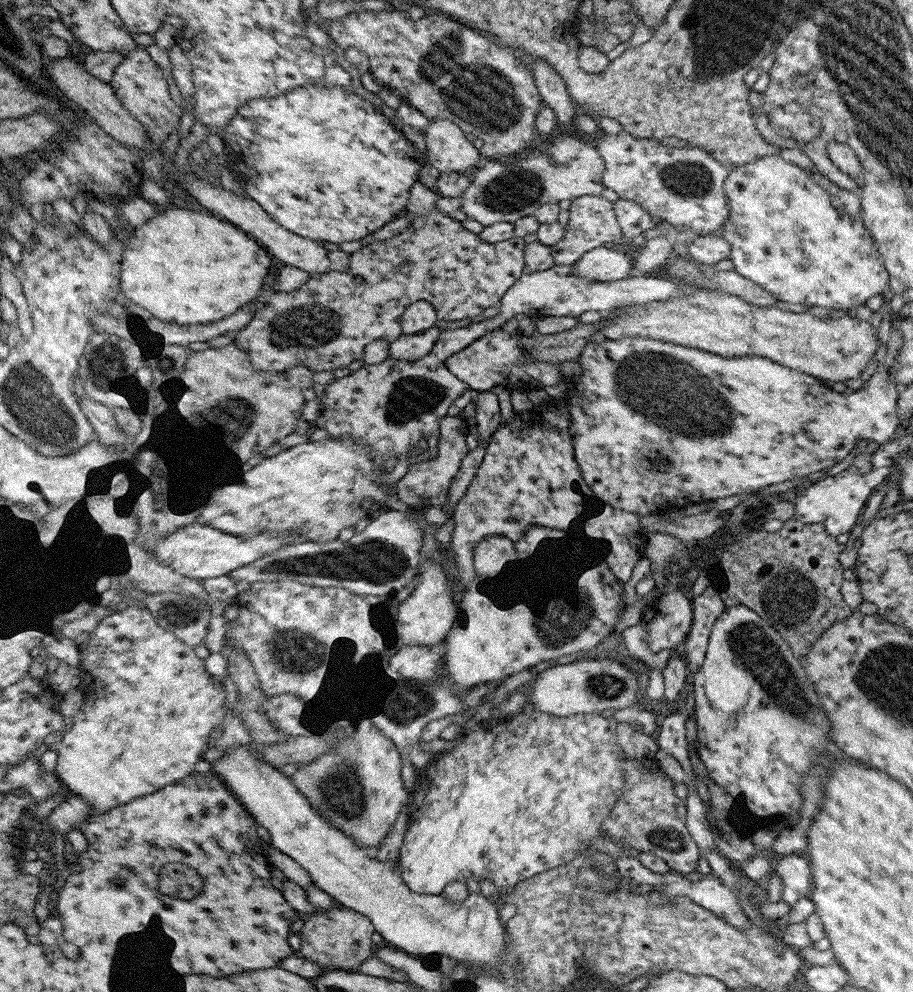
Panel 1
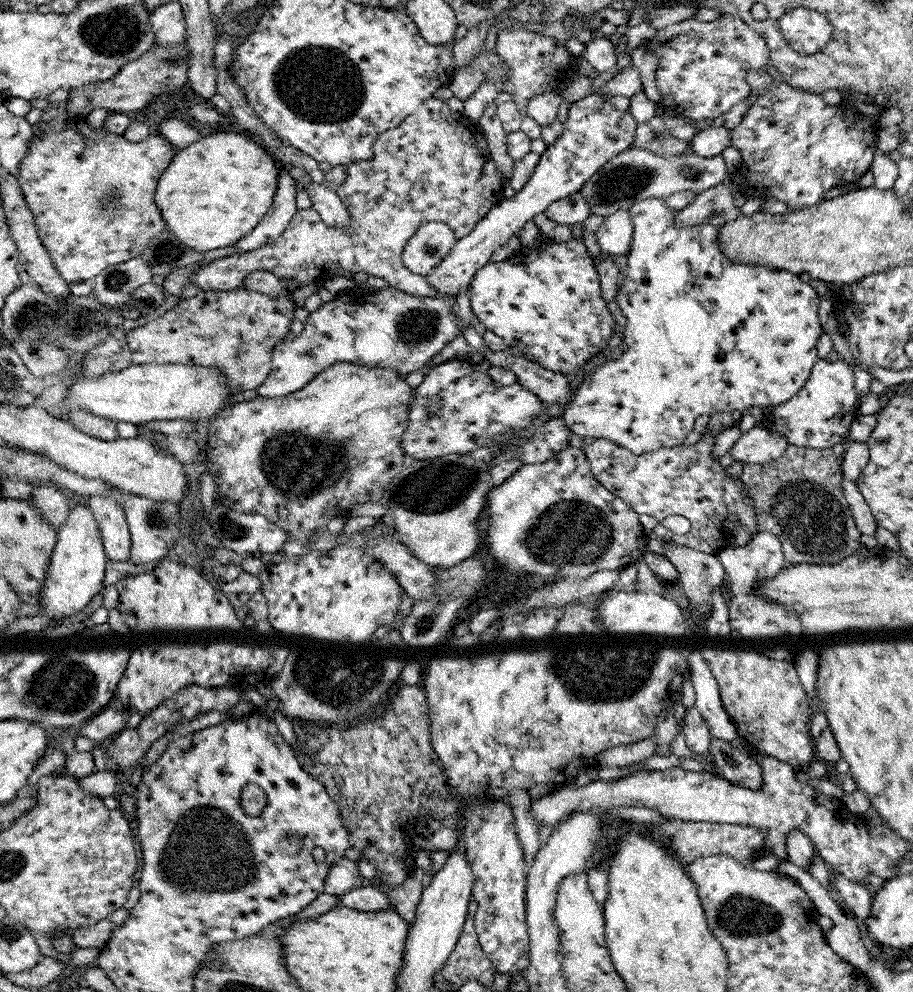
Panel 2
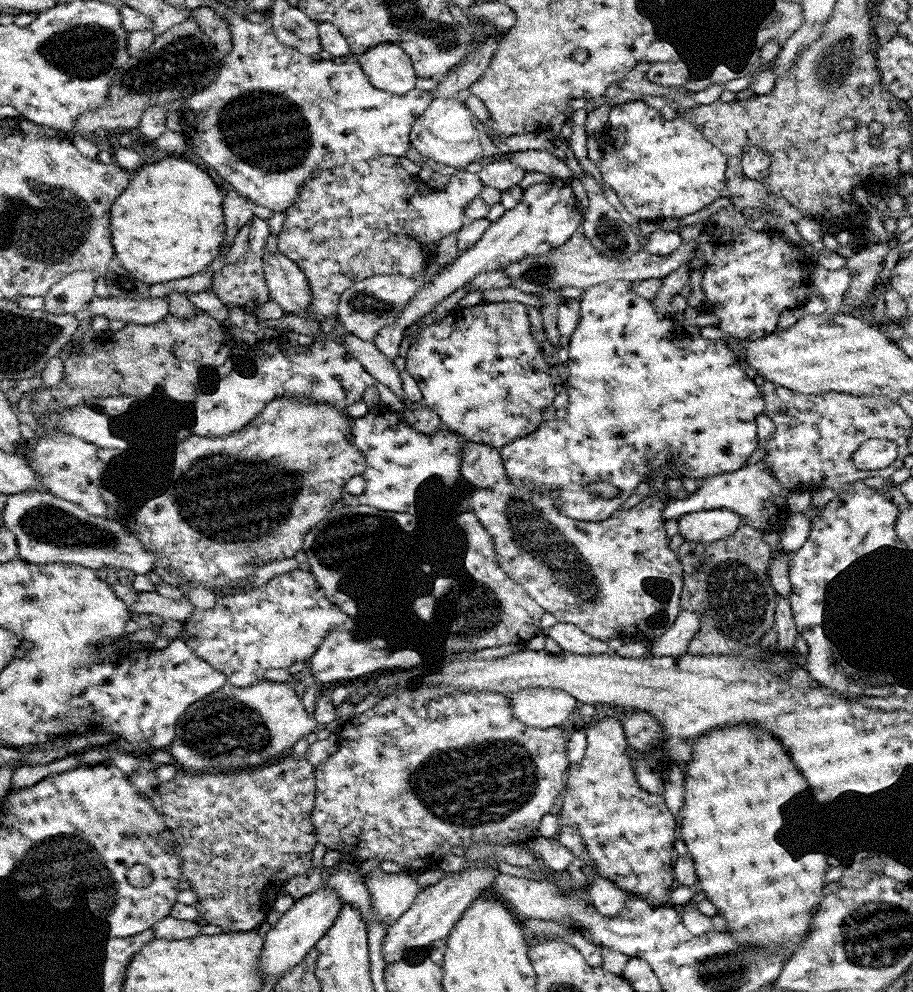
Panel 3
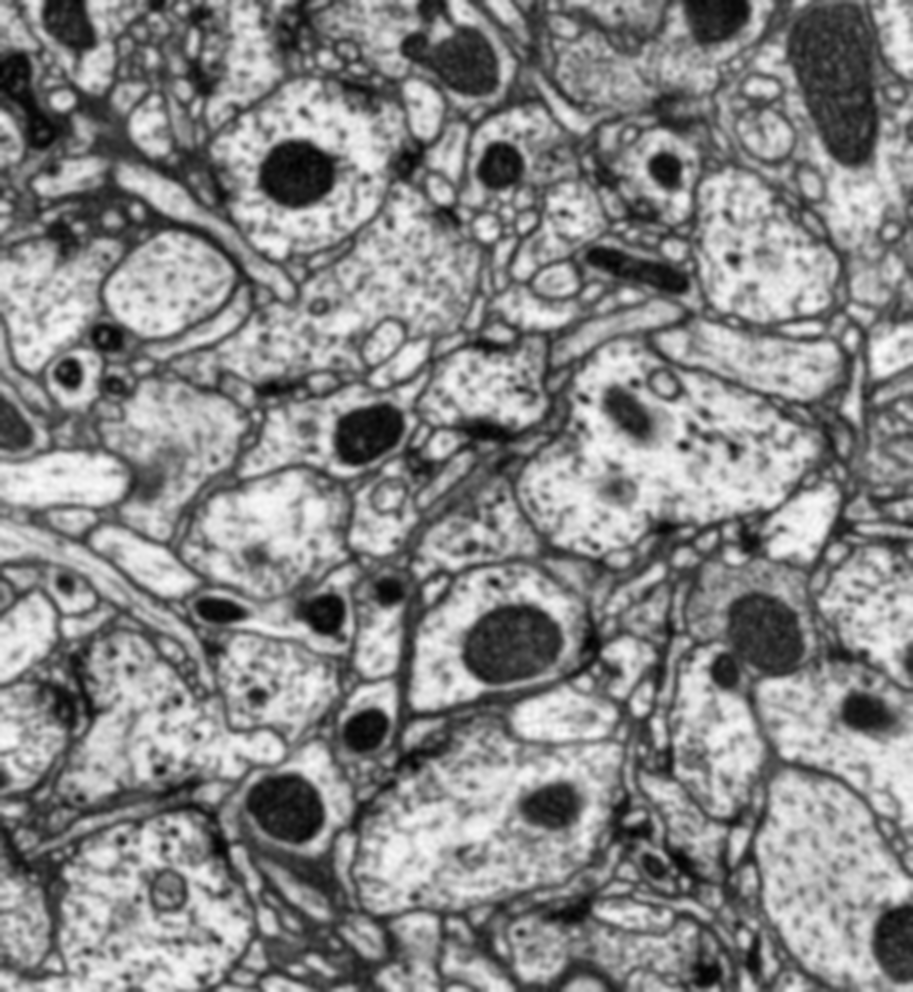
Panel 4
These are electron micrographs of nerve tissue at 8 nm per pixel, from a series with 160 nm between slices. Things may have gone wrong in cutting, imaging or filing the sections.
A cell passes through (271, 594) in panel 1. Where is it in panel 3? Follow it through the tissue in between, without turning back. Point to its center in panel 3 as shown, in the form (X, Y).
(246, 635)

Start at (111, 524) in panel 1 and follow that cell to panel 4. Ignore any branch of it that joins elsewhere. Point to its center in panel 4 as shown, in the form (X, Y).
(76, 523)

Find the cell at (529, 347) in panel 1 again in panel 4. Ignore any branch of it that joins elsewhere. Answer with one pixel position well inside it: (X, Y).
(656, 313)

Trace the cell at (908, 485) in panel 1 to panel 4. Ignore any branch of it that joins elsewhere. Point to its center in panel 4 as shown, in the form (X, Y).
(909, 509)

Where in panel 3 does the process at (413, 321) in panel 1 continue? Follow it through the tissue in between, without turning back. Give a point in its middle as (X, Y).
(364, 309)

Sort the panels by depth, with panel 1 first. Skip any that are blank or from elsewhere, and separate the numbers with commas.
1, 4, 2, 3

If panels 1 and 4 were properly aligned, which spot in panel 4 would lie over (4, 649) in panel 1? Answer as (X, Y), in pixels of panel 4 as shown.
(0, 667)

